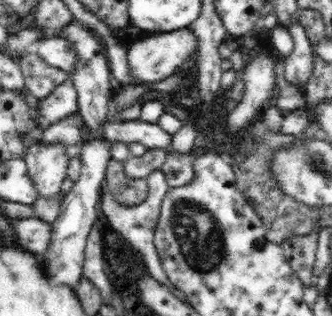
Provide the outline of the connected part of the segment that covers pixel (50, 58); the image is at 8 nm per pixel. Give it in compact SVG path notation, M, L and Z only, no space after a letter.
M42 37L37 43L37 53L47 64L65 70L68 74L74 68L74 48L66 38Z

